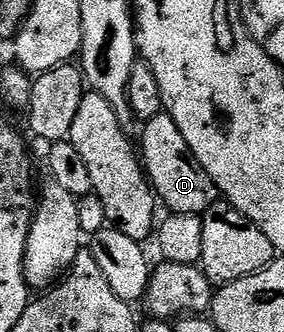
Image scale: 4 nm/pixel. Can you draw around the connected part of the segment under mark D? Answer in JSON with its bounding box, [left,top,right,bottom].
[140,112,219,215]

